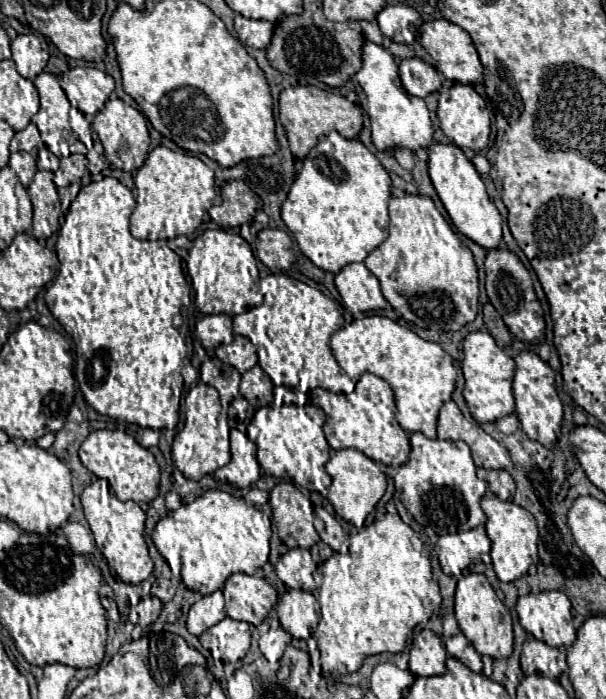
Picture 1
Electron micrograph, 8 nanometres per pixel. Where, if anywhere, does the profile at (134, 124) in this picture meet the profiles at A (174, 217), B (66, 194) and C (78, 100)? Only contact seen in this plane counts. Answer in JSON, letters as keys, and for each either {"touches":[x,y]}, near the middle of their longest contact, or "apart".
{"A":{"touches":[143,161]},"B":"apart","C":{"touches":[101,109]}}

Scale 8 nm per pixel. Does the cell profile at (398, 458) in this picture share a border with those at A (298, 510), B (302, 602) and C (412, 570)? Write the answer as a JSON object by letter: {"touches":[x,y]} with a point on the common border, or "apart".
{"A":"apart","B":"apart","C":"apart"}

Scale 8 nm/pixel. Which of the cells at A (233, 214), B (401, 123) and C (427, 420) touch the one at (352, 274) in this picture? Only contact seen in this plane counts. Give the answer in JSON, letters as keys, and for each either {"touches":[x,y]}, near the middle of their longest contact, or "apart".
{"A":"apart","B":"apart","C":{"touches":[366,313]}}

